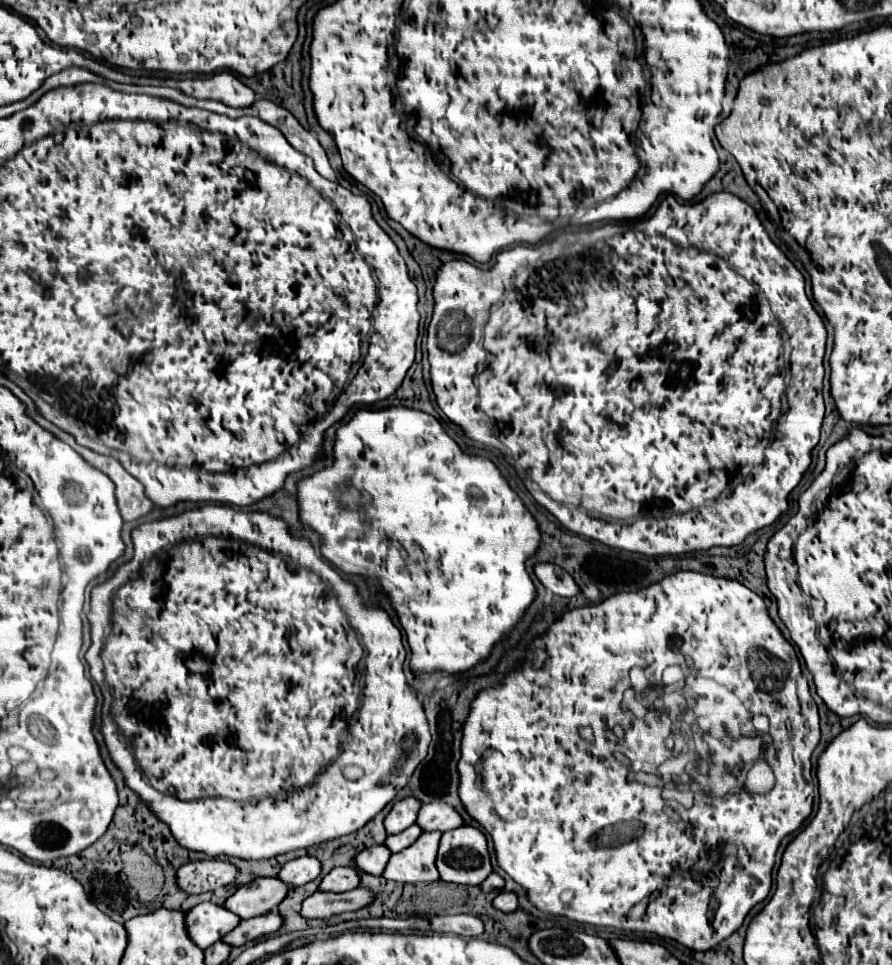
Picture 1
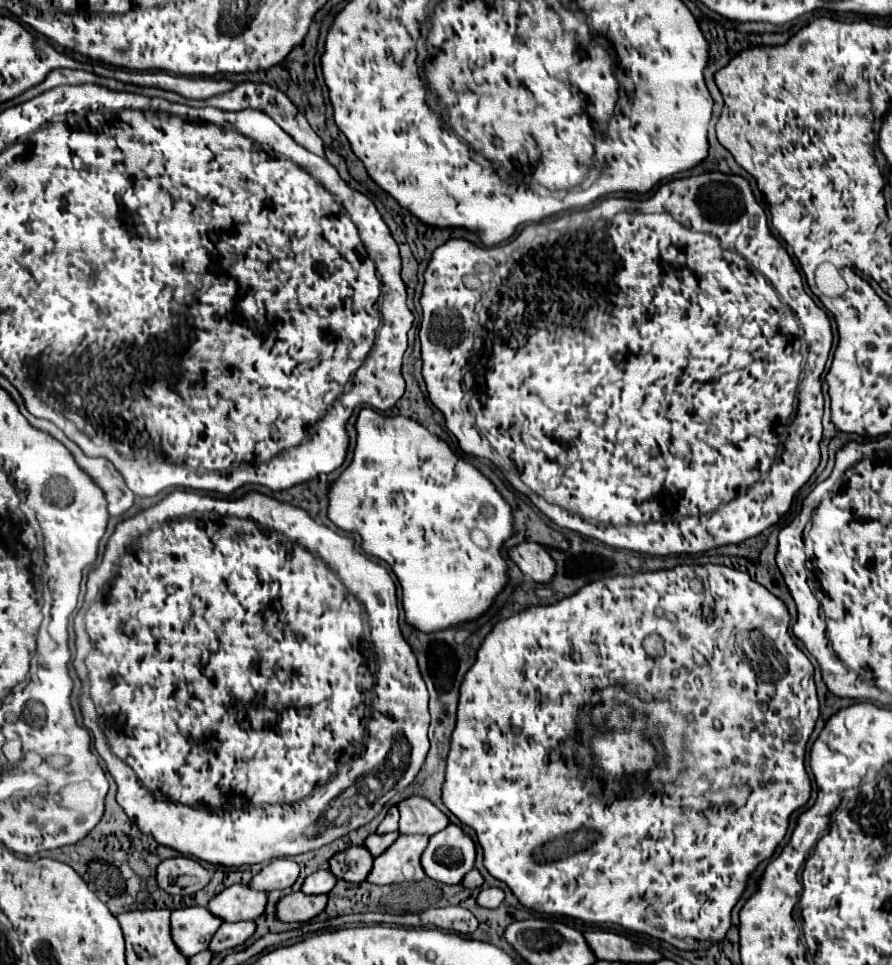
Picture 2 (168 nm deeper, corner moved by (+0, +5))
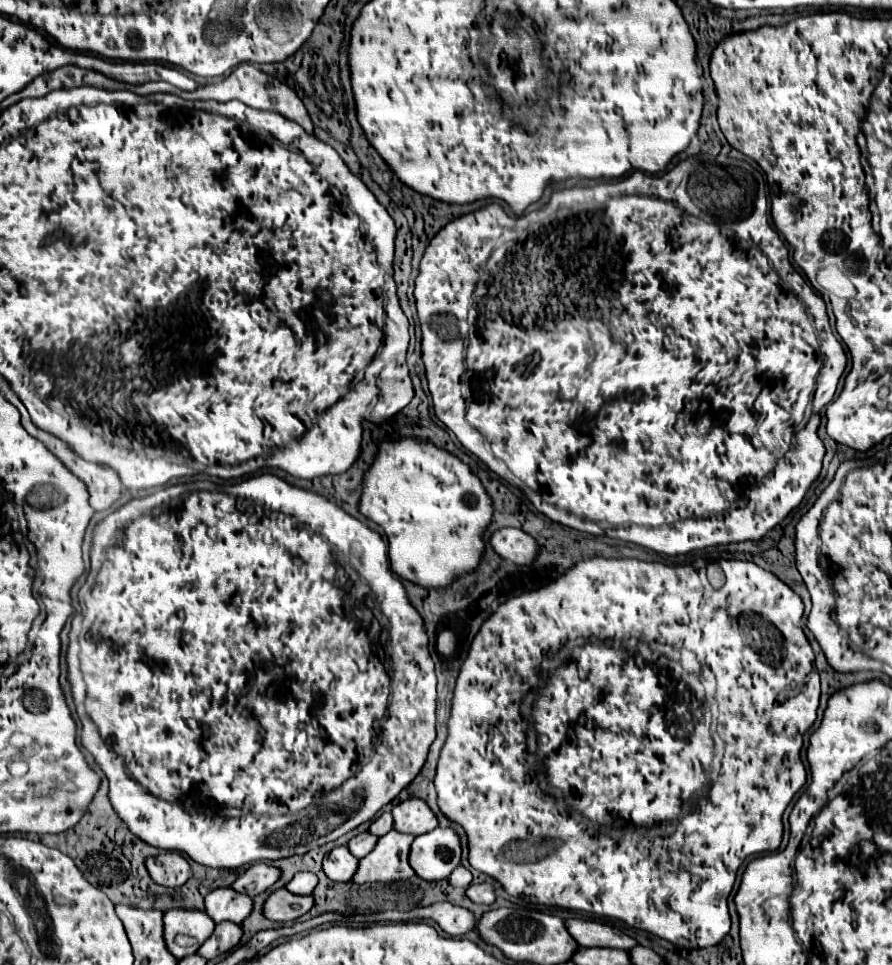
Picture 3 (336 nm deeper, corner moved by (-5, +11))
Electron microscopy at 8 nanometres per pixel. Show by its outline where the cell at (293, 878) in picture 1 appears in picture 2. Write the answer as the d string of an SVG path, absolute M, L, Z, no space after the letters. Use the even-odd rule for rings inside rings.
M275 859L269 865L265 865L253 879L249 881L251 889L257 891L275 891L275 889L285 889L295 883L299 877L299 863L293 859Z

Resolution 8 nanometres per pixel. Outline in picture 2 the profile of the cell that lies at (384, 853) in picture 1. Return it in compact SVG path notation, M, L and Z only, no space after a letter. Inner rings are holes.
M347 847L345 851L335 853L329 859L329 871L343 881L349 883L361 883L367 877L367 871L371 871L373 857L367 855L367 849L363 847Z

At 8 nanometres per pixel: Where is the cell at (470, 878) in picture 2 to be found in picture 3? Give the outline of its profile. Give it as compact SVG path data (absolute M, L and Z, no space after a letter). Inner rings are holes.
M456 867L454 871L452 871L452 875L448 877L448 881L450 881L450 885L452 887L468 887L470 883L472 883L472 873L466 869L466 867Z

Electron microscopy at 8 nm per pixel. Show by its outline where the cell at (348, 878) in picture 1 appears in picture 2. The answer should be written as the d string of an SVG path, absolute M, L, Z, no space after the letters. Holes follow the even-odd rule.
M325 869L325 871L317 871L317 873L309 875L309 877L305 877L305 881L303 881L303 885L301 885L301 891L303 891L305 895L329 893L329 891L333 889L335 881L337 881L337 877L331 877L331 873L327 873L327 869Z

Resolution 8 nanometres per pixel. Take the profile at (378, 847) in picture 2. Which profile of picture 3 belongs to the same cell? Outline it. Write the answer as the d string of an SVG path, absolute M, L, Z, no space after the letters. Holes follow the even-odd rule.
M366 831L366 833L360 833L360 835L356 835L354 839L350 839L348 841L348 849L350 849L350 853L352 855L356 855L356 857L366 857L372 849L374 849L374 843L378 841L380 837L376 837L376 835L372 835L370 831Z

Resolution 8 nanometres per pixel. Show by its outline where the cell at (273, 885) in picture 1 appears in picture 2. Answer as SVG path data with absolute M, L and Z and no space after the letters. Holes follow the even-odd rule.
M231 885L217 893L207 909L219 917L225 923L237 923L237 921L255 921L265 909L267 895L255 893L253 889L247 889L247 885Z

